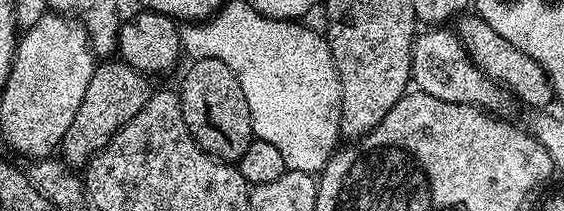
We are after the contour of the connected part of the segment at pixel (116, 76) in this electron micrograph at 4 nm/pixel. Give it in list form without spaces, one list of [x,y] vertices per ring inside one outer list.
[[[122,60],[100,61],[89,80],[89,88],[85,88],[81,108],[77,108],[77,116],[73,116],[73,124],[69,124],[69,130],[63,137],[62,161],[72,168],[86,167],[95,155],[111,143],[111,138],[119,131],[119,127],[133,120],[133,116],[137,116],[137,112],[145,108],[153,93],[151,82],[148,75],[139,73]]]

